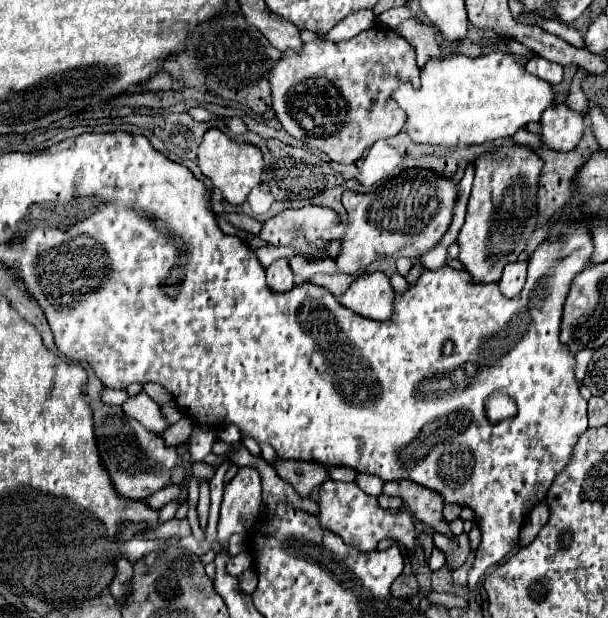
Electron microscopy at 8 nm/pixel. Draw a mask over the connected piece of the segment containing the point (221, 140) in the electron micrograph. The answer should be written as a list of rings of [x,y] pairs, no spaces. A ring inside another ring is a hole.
[[[209,128],[203,136],[203,142],[199,144],[199,168],[201,172],[211,178],[213,186],[221,190],[223,198],[239,206],[247,200],[249,192],[261,184],[261,174],[263,174],[263,152],[249,142],[237,142],[229,138],[225,132],[219,128]]]

